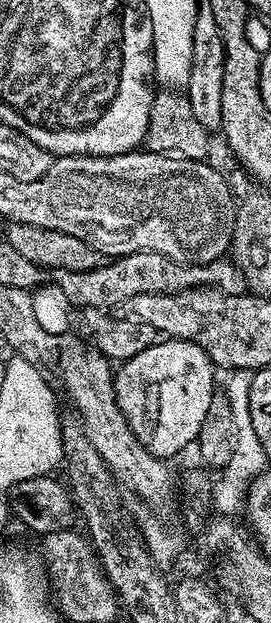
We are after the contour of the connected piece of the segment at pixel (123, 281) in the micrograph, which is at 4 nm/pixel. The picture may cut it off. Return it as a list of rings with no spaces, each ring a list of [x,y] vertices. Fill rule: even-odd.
[[[127,253],[124,257],[115,257],[107,260],[95,269],[86,271],[52,269],[49,270],[48,281],[49,284],[58,287],[60,291],[64,291],[64,295],[70,301],[71,306],[78,307],[78,305],[82,305],[81,308],[83,310],[100,309],[110,311],[113,310],[113,305],[114,308],[121,307],[128,299],[132,299],[132,295],[179,293],[180,291],[188,291],[189,289],[215,289],[224,295],[241,297],[247,292],[242,270],[235,267],[233,260],[219,259],[217,261],[209,261],[203,265],[185,265],[179,261],[173,261],[164,255],[156,255],[155,253]]]

